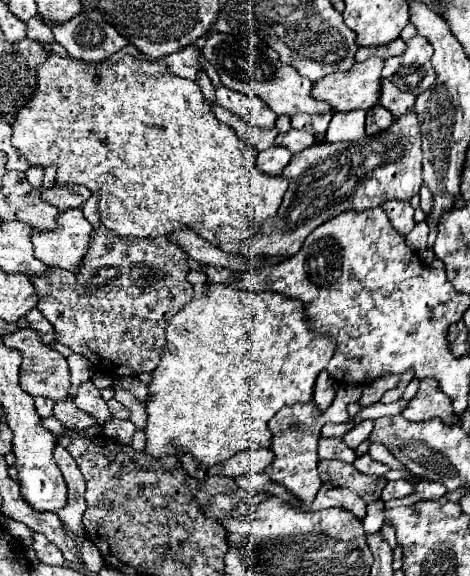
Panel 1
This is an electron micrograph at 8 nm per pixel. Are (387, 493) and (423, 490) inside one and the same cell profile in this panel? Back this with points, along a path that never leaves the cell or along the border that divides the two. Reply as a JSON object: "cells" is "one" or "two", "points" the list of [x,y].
{"cells":"two","points":[[392,500],[404,499],[405,497],[409,497],[409,495],[411,495],[411,493],[414,491],[414,486]]}

